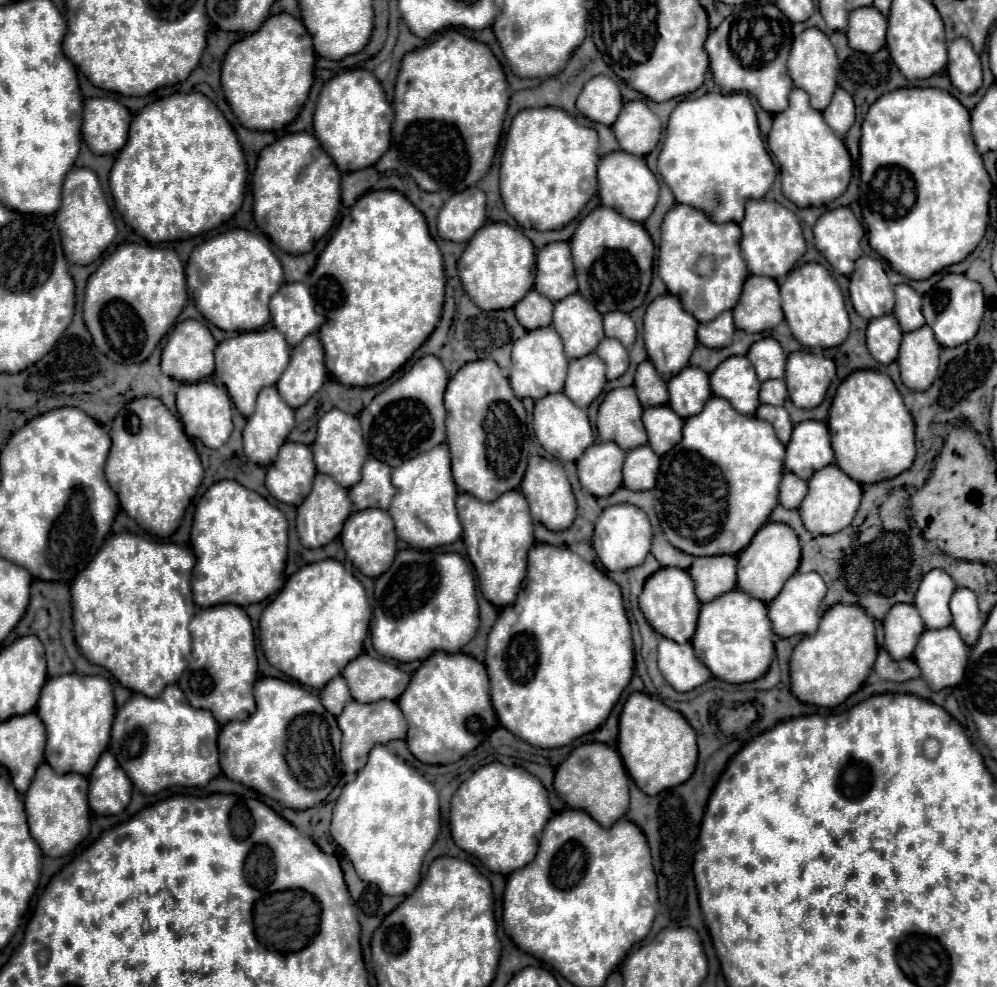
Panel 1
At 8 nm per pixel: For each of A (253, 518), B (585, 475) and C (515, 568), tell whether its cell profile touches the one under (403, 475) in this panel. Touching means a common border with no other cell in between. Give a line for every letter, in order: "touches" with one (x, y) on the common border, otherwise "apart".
A: apart
B: apart
C: touches (458, 516)

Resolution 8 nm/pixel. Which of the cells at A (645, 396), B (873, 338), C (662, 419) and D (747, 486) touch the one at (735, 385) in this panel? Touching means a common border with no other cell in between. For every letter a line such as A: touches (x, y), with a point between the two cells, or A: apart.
A: apart
B: apart
C: apart
D: touches (732, 406)

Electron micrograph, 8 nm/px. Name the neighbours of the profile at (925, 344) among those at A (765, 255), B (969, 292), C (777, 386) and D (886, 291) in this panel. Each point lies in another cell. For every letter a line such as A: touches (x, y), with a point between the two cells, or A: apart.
A: apart
B: touches (934, 335)
C: apart
D: apart

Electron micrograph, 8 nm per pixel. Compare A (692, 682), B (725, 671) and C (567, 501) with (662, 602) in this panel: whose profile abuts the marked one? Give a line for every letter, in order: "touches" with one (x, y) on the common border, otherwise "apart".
A: touches (675, 641)
B: touches (697, 622)
C: apart

